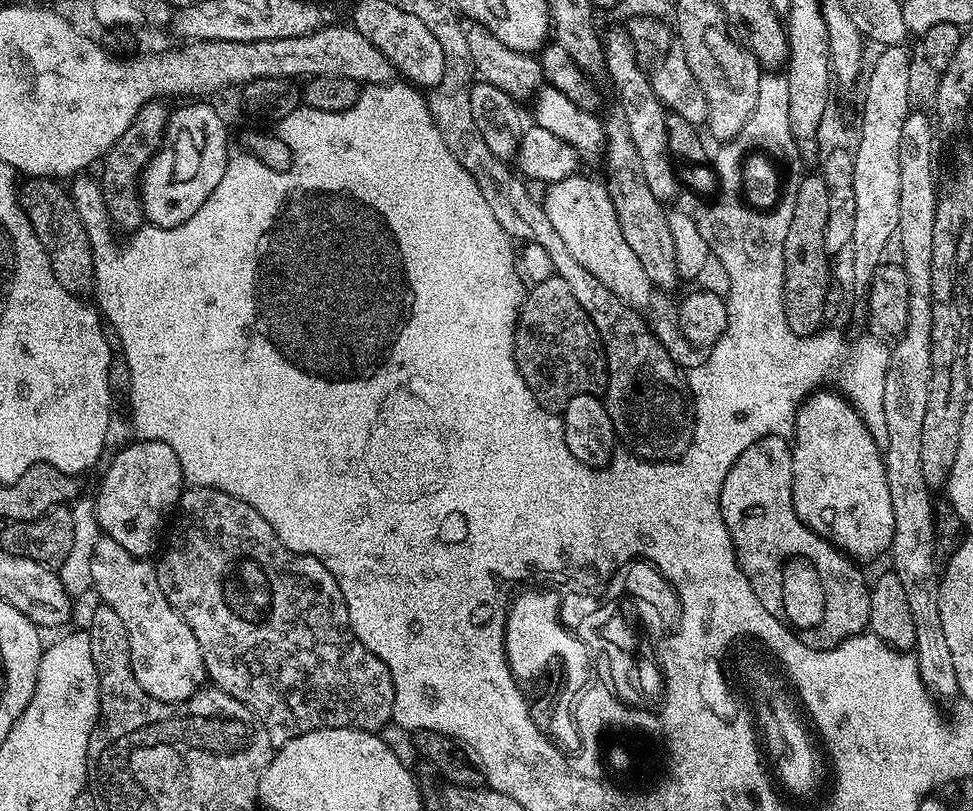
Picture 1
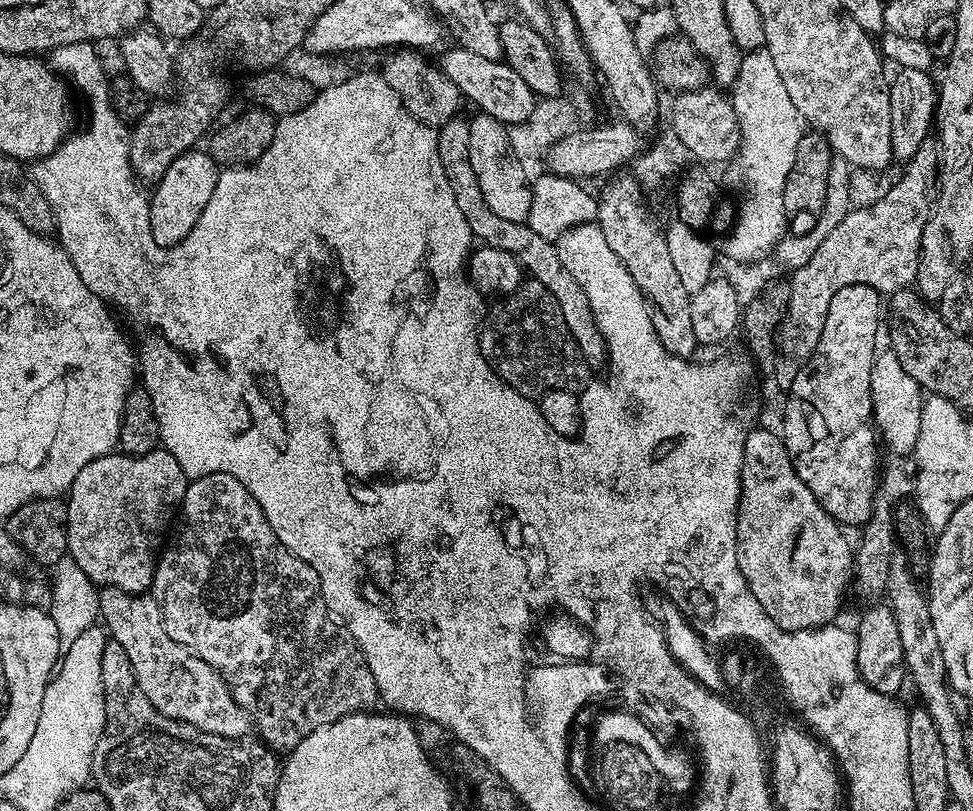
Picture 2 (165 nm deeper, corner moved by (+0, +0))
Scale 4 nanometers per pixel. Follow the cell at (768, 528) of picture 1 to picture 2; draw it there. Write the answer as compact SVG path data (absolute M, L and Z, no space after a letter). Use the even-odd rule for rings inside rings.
M766 429L763 432L750 434L748 443L744 446L742 468L740 470L740 505L736 515L736 553L740 559L740 569L758 602L766 610L769 618L786 632L804 632L807 628L822 628L833 623L832 620L840 612L840 603L844 600L844 591L848 592L853 583L853 559L854 548L848 545L848 540L844 537L845 529L836 523L836 519L829 512L822 510L822 506L810 494L806 482L798 478L798 474L792 465L790 454L784 447L784 441L773 430Z

